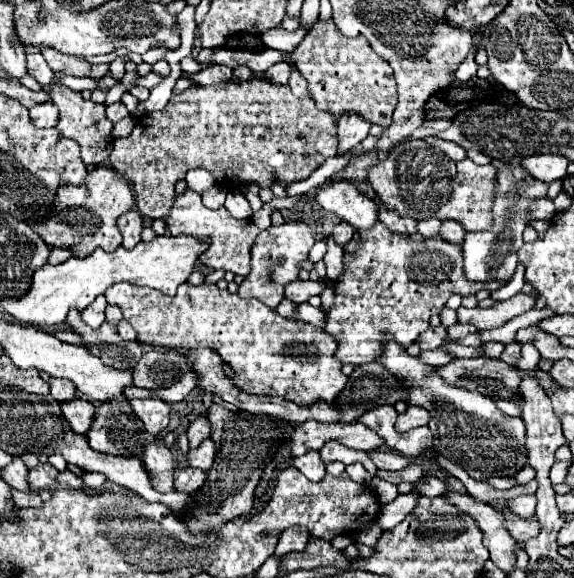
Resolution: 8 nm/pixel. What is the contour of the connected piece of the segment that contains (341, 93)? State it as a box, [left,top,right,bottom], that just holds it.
[290,17,398,129]

